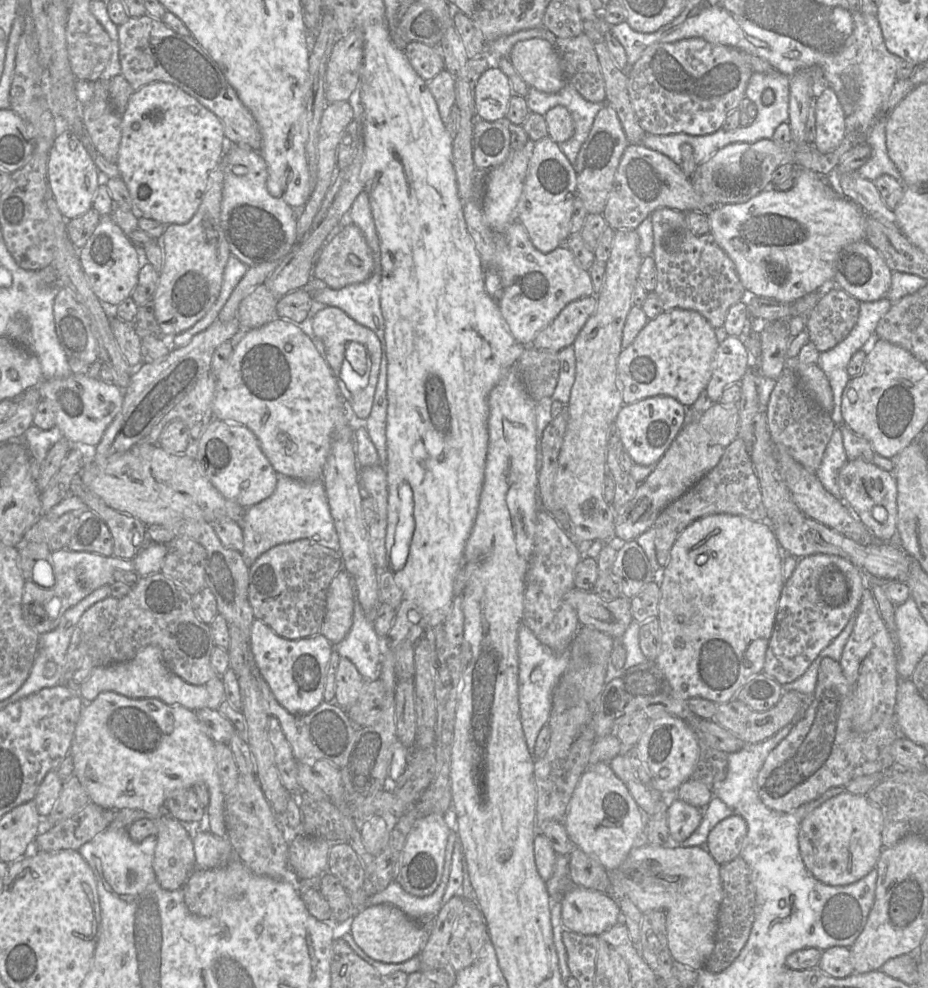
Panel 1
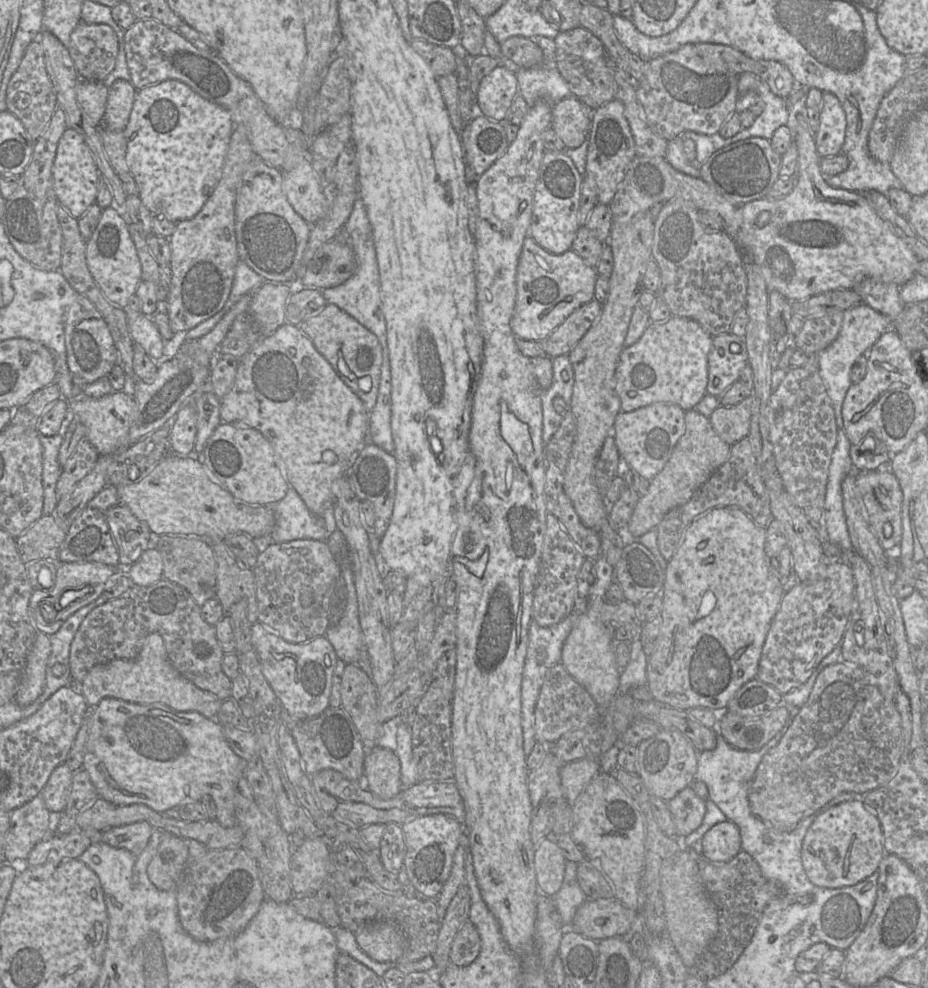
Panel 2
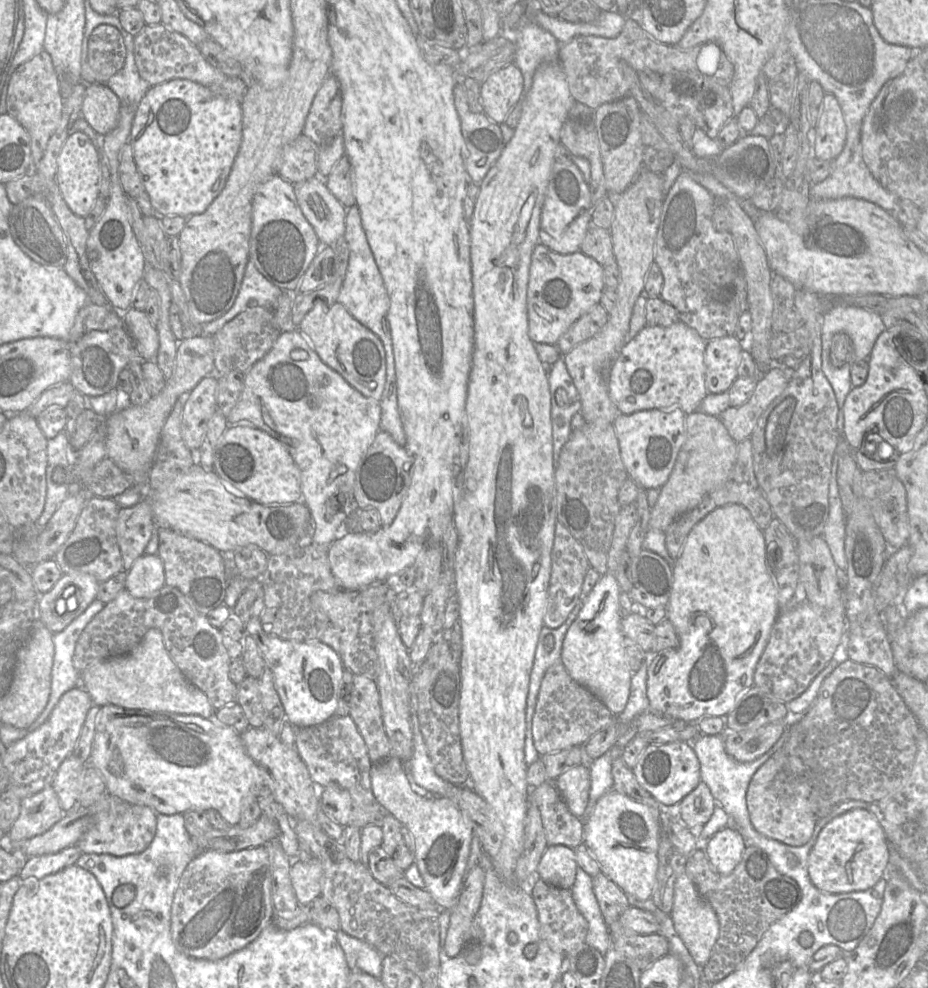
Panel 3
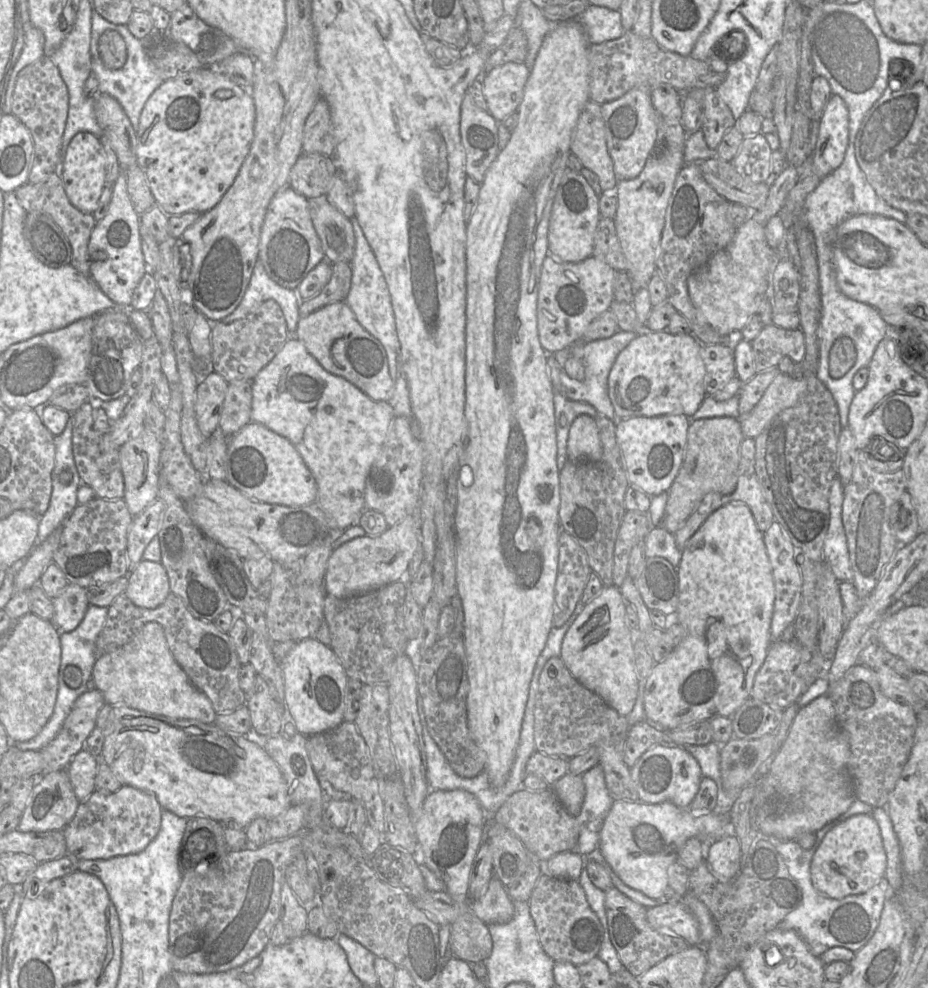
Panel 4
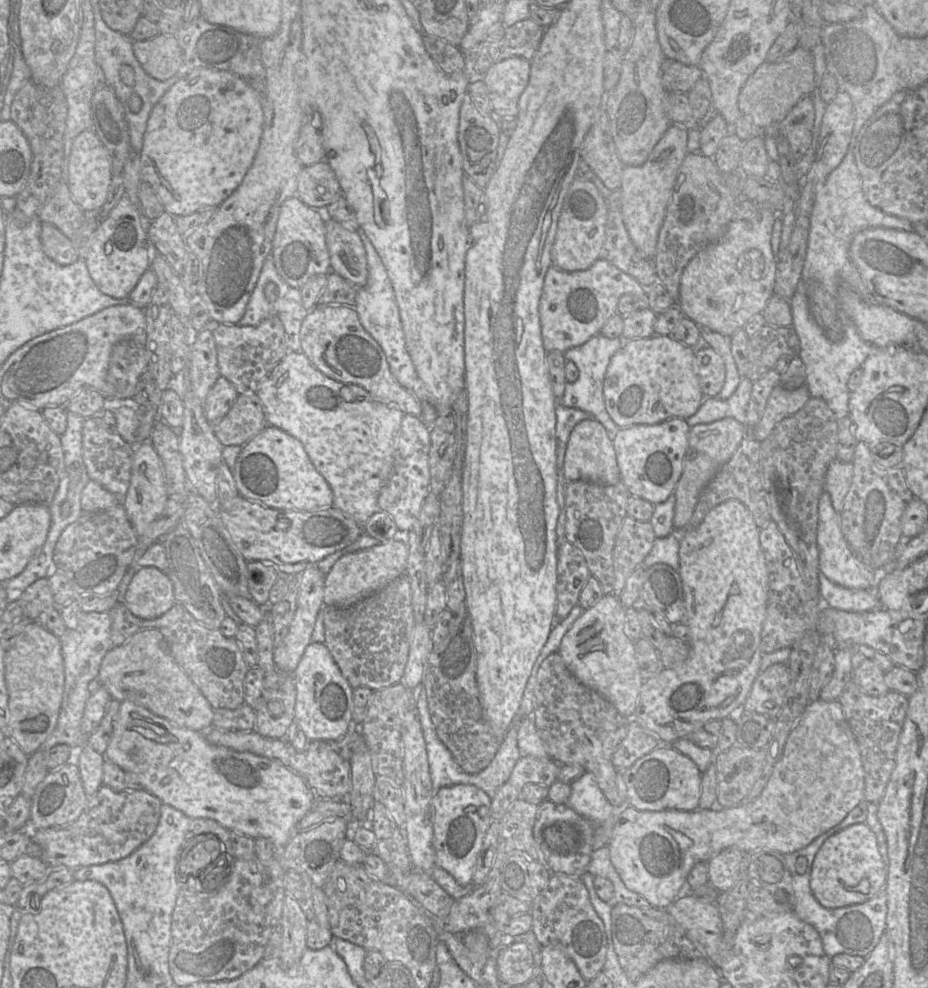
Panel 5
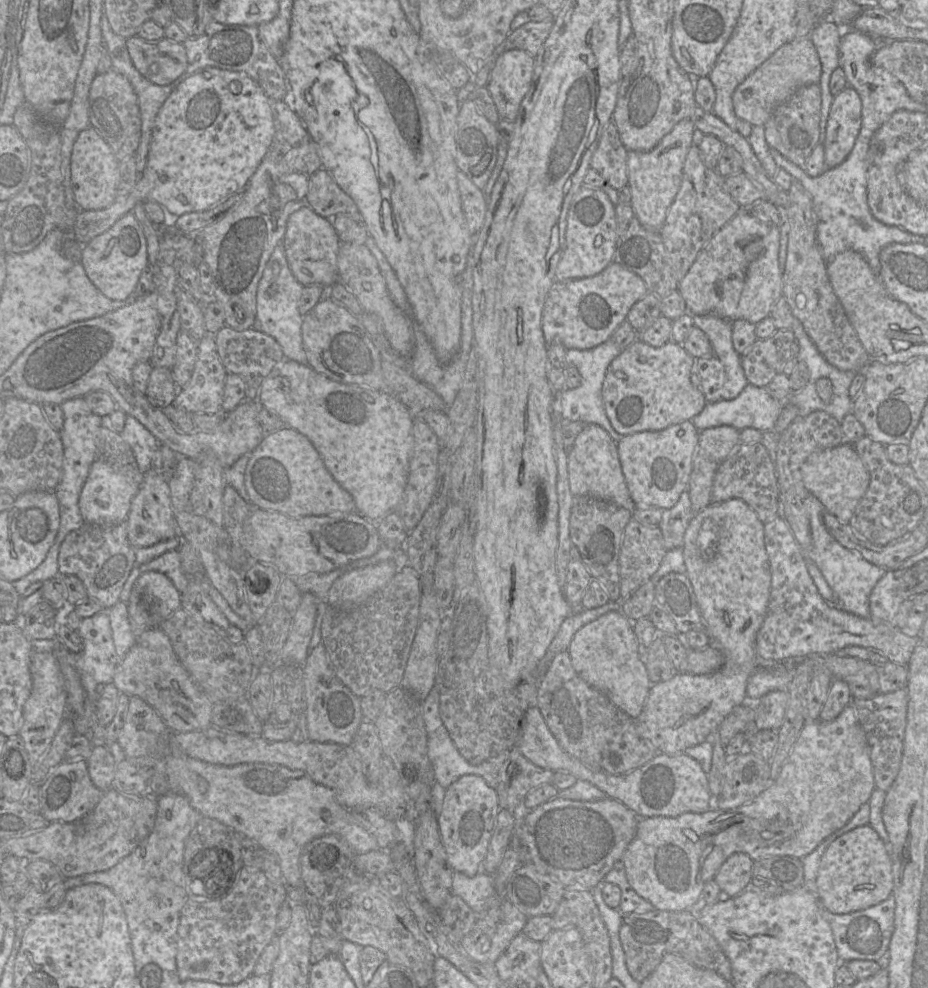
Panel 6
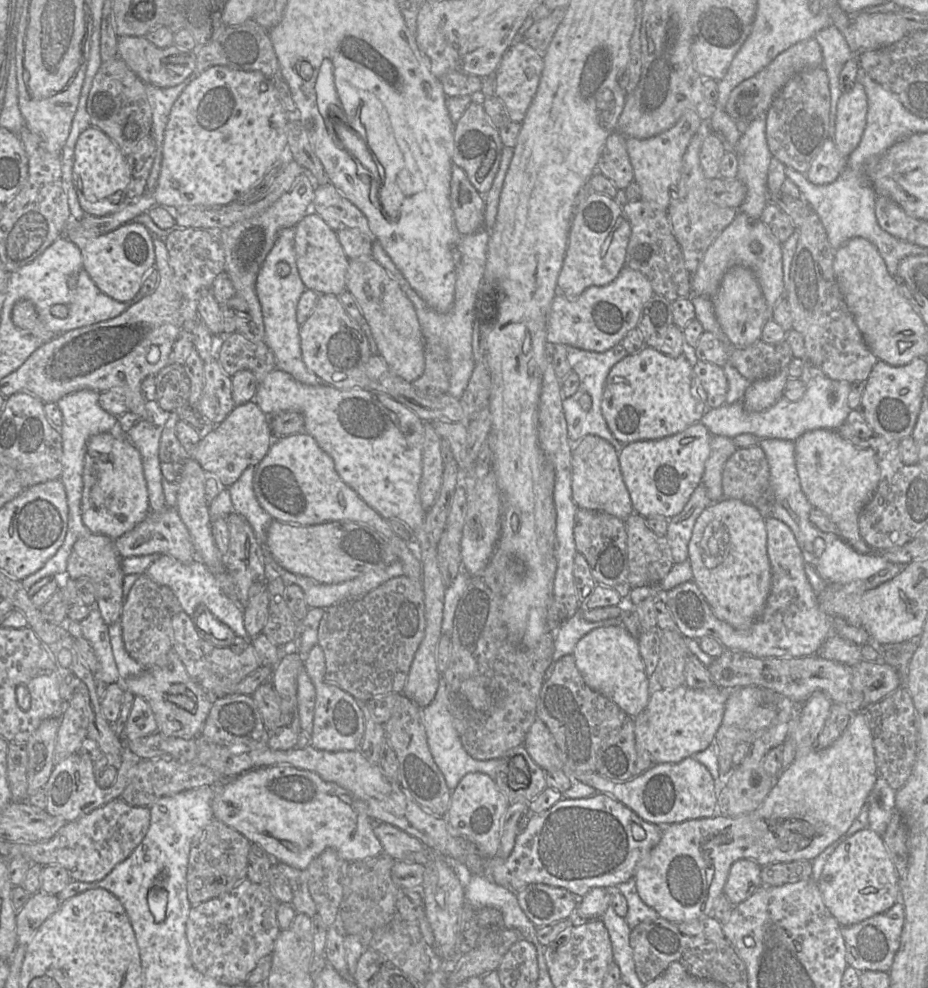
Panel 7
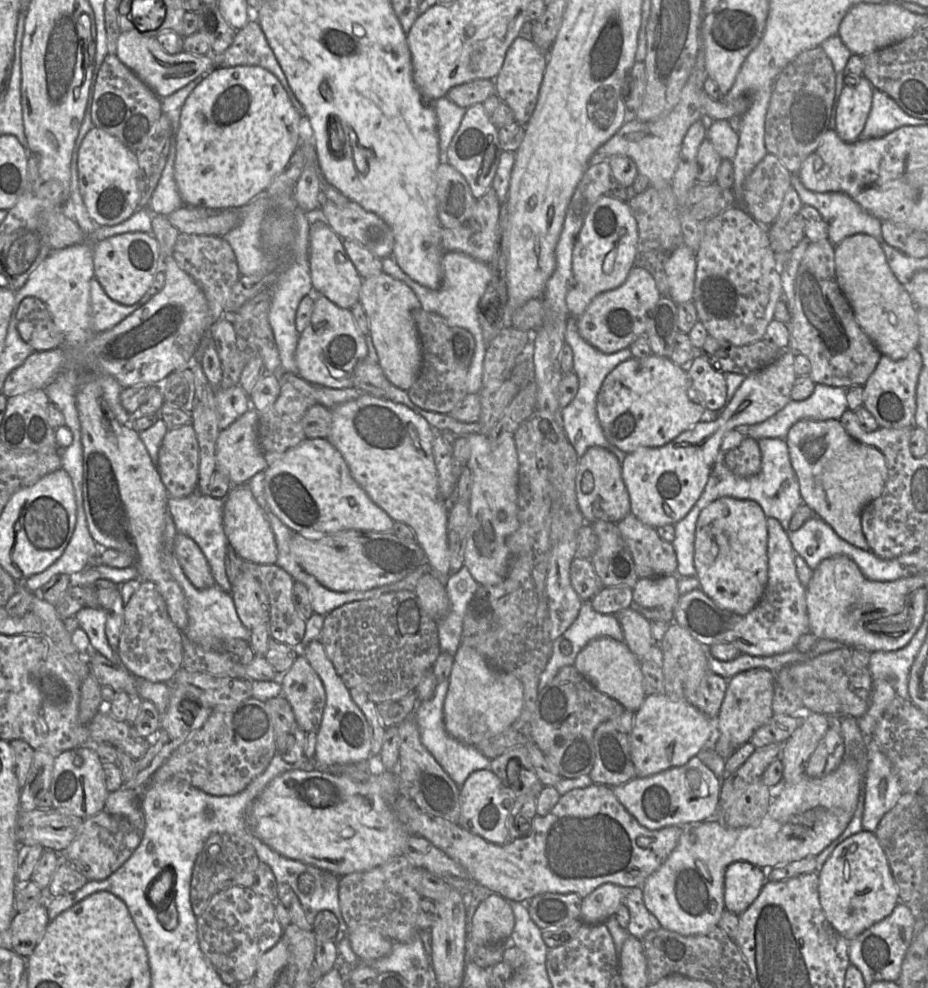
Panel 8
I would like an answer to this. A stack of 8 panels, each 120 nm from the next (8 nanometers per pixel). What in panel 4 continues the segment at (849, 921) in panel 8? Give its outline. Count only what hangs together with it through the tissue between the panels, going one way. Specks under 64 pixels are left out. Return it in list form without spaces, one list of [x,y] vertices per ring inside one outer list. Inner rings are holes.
[[[856,814],[832,828],[822,839],[811,861],[813,887],[823,896],[843,899],[868,892],[885,879],[886,853],[879,826],[872,814]]]

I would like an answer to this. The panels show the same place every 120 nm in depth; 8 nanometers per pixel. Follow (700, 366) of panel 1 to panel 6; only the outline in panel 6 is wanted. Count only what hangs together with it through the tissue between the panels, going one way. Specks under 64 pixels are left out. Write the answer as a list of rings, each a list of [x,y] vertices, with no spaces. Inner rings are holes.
[[[639,339],[623,348],[622,352],[610,363],[605,375],[602,399],[606,414],[613,428],[621,435],[647,430],[662,430],[685,420],[692,420],[706,405],[701,389],[691,381],[694,361],[682,346],[673,340],[661,347],[653,347]]]

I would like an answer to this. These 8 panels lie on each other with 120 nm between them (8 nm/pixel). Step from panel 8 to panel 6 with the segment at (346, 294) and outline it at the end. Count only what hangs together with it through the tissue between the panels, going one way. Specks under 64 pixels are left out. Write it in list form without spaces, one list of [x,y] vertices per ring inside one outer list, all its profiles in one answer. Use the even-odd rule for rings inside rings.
[[[308,205],[290,214],[282,244],[293,276],[304,287],[320,285],[329,289],[339,280],[337,255],[341,241],[331,220],[319,216]]]

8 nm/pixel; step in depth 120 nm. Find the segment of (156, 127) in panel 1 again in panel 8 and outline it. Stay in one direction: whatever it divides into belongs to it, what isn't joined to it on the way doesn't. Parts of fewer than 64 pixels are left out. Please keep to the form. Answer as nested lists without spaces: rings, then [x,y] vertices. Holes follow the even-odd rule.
[[[259,66],[213,67],[187,97],[176,135],[174,179],[184,206],[238,209],[264,193],[299,147],[300,114],[280,81]]]

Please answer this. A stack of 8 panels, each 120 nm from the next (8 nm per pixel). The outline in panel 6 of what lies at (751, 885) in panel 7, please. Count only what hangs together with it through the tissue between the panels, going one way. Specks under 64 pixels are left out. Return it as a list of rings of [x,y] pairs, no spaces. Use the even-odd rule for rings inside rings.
[[[742,852],[731,854],[724,861],[714,877],[724,897],[734,897],[749,887],[753,867],[754,861]]]

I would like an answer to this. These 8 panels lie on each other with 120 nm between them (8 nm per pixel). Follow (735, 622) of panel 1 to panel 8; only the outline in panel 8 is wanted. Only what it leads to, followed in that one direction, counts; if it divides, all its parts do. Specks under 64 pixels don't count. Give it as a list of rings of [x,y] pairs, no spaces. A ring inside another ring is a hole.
[[[722,497],[702,509],[695,531],[694,566],[701,590],[718,607],[746,615],[758,604],[768,581],[767,540],[767,518],[754,501]],[[664,692],[646,695],[641,707],[634,713],[633,729],[630,736],[631,760],[636,777],[644,778],[673,767],[685,765],[692,757],[714,740],[715,721],[687,700],[674,701]]]

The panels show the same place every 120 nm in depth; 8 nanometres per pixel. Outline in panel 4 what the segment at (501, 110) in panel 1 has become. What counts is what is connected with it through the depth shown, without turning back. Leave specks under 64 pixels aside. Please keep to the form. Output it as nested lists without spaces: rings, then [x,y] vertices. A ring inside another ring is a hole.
[[[507,62],[488,71],[483,79],[487,111],[503,121],[516,112],[522,101],[530,69],[524,63]]]

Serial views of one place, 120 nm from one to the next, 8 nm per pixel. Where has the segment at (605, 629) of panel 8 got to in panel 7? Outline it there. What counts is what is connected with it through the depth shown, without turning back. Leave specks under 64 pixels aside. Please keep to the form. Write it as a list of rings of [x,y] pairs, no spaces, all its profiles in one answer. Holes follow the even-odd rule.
[[[579,611],[567,622],[561,625],[554,634],[554,652],[552,662],[544,673],[544,680],[550,678],[557,661],[564,655],[573,654],[577,642],[588,632],[604,626],[622,625],[619,618],[586,621]]]

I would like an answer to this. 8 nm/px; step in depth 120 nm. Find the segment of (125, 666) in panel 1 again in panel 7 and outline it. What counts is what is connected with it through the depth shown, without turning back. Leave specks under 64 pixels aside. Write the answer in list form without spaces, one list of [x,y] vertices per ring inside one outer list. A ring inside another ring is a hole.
[[[173,648],[168,652],[167,663],[164,666],[146,669],[141,674],[123,680],[121,683],[125,691],[131,692],[134,696],[143,697],[149,703],[157,723],[157,731],[170,737],[190,739],[198,736],[206,722],[214,700],[189,676],[181,659]]]

